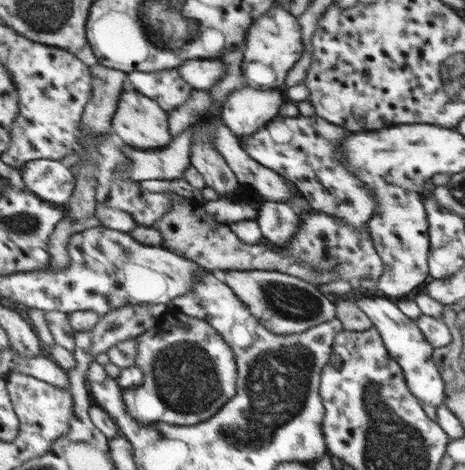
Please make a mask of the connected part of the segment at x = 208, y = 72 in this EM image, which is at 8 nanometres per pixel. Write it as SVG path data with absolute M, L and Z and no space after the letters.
M218 58L192 59L184 61L178 68L179 74L195 89L207 91L215 87L226 74L227 66Z

